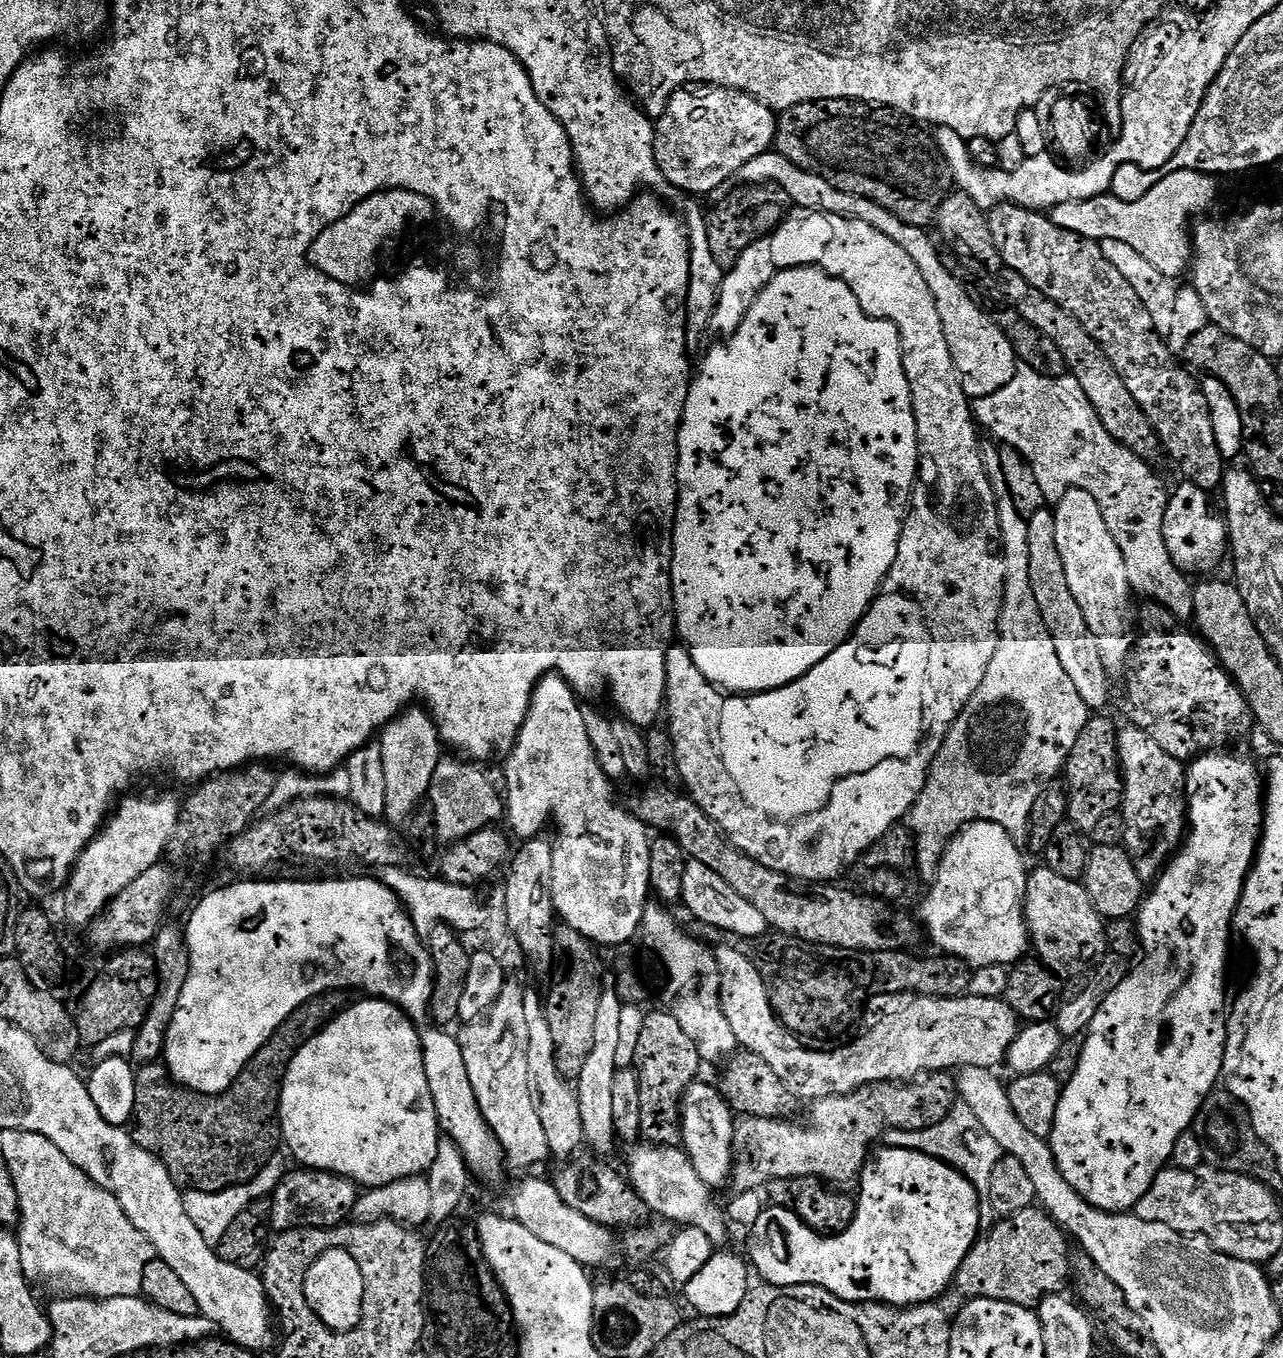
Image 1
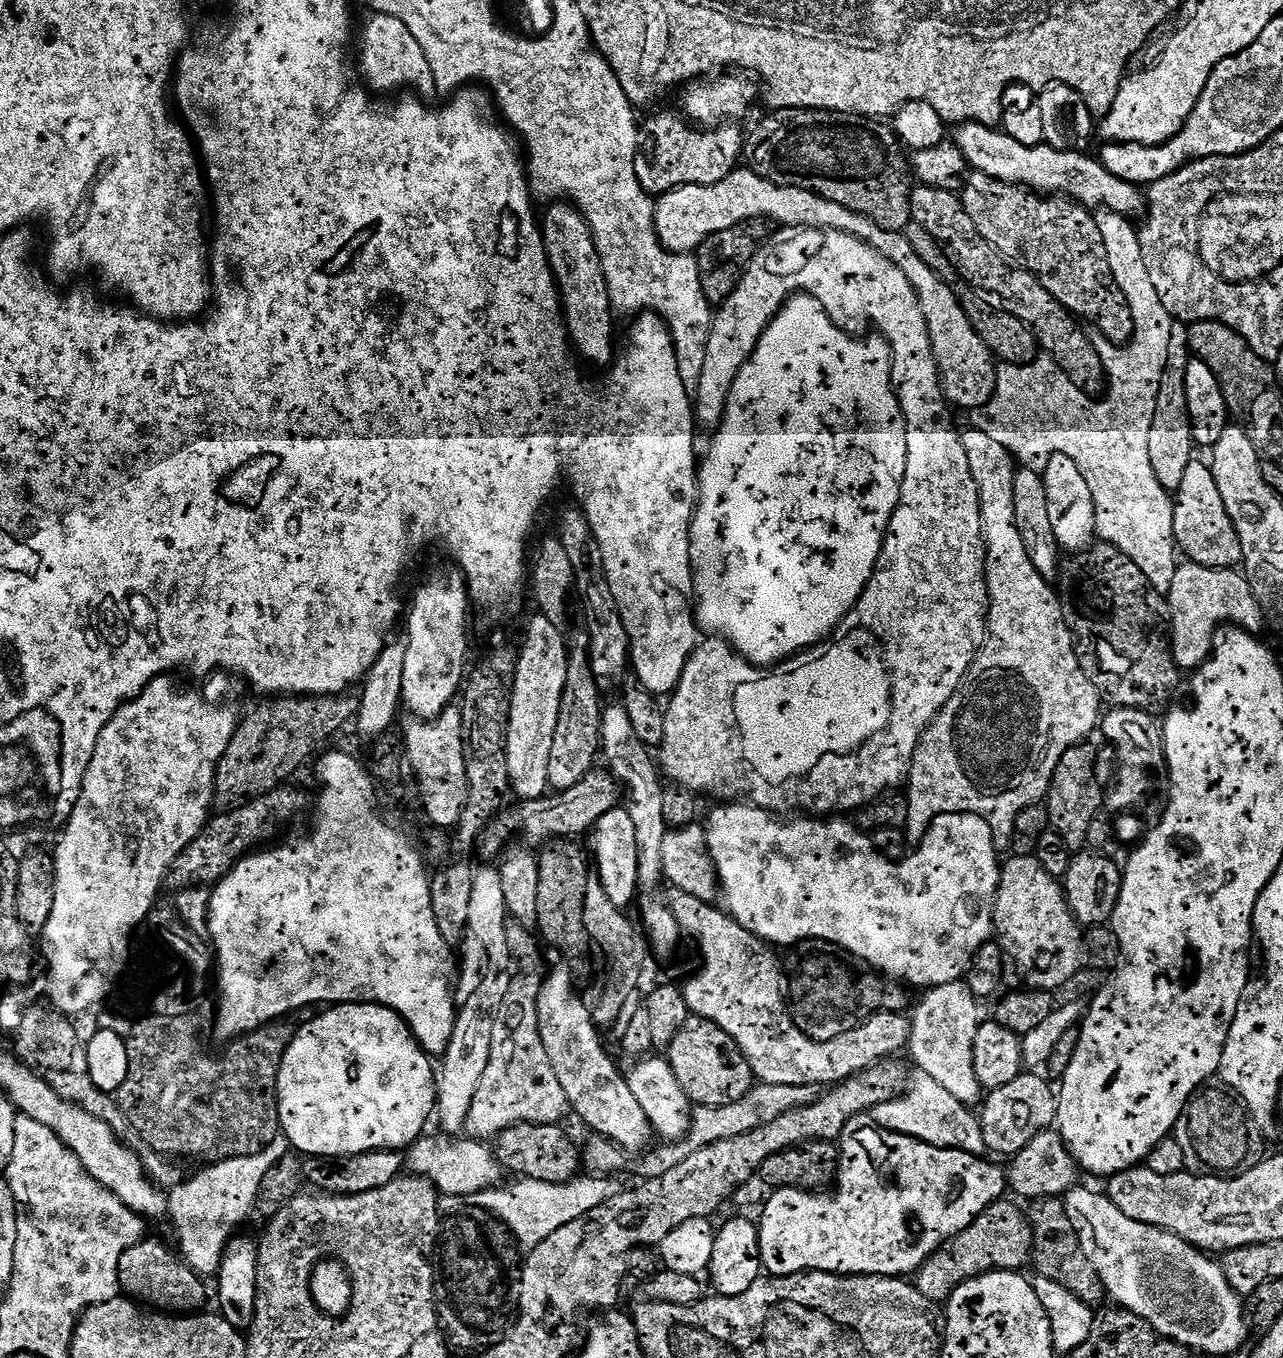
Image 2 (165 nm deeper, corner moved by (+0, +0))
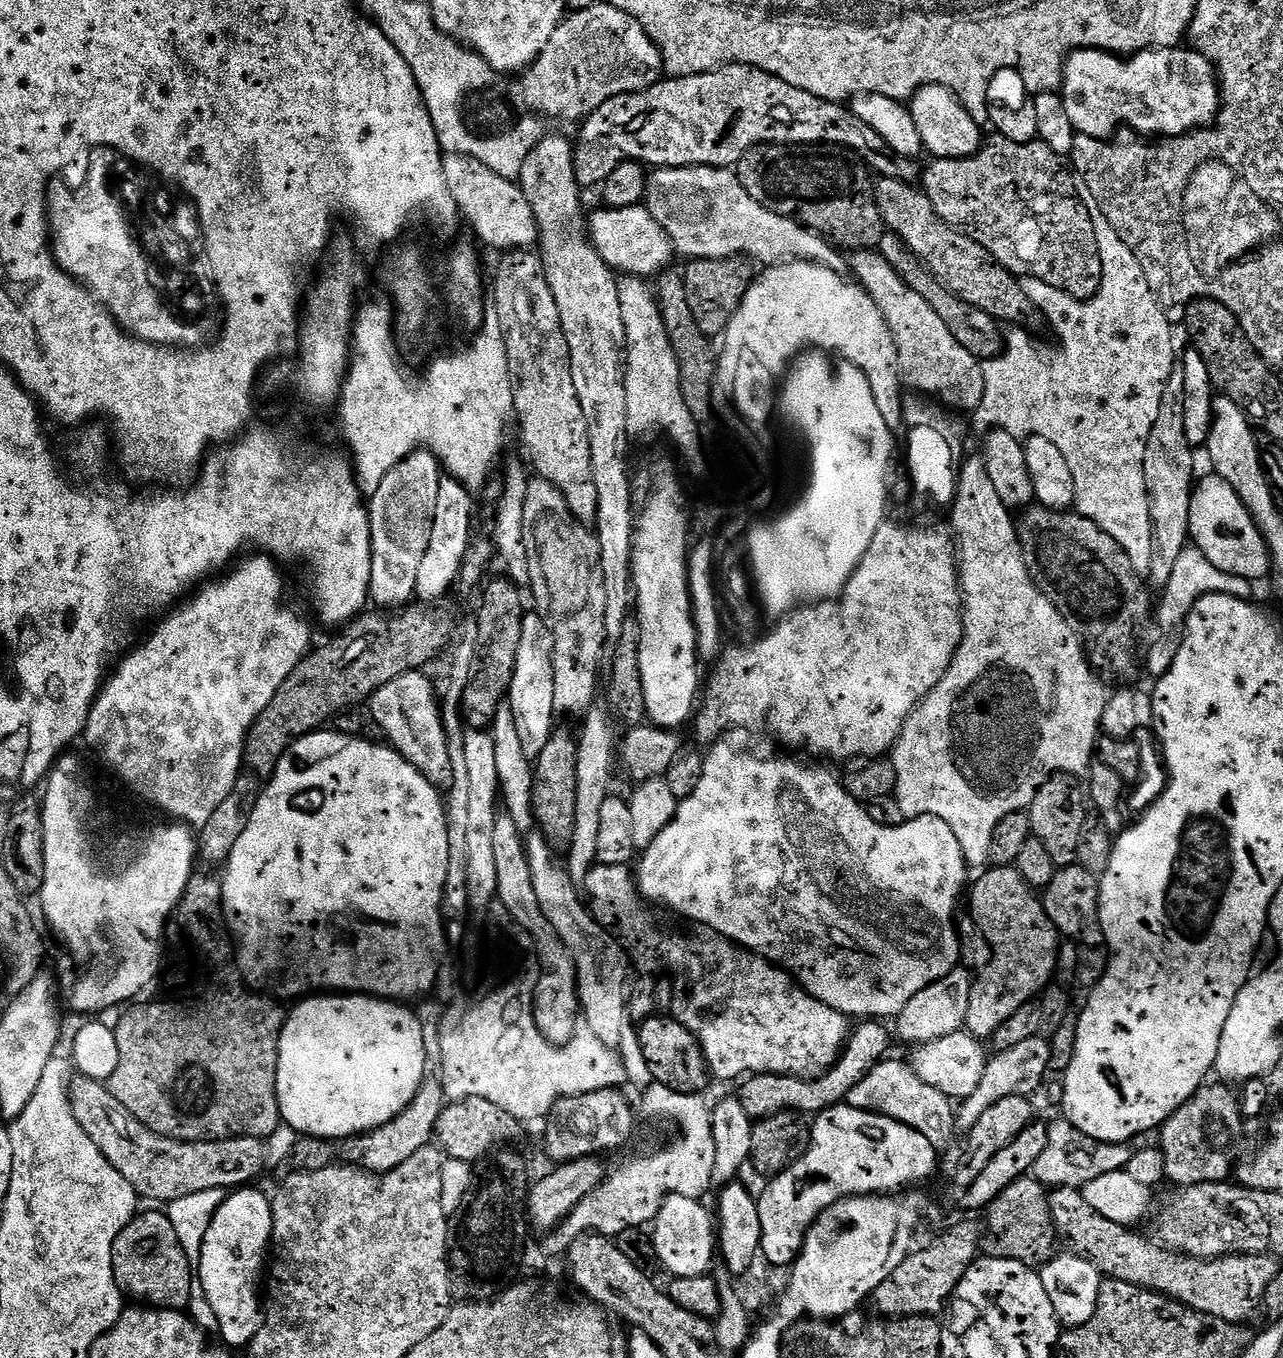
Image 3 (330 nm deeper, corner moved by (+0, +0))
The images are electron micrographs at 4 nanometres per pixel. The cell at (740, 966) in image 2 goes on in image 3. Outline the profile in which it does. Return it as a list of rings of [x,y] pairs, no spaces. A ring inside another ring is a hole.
[[[597,863],[595,867],[589,871],[586,888],[588,888],[589,898],[592,899],[592,902],[590,901],[590,911],[600,923],[605,926],[611,925],[613,929],[621,928],[630,939],[636,940],[636,944],[640,948],[668,948],[664,952],[664,960],[668,963],[668,968],[672,971],[673,978],[676,979],[672,984],[673,990],[676,991],[676,1001],[672,1004],[673,1010],[676,1011],[673,1012],[674,1018],[682,1026],[686,1026],[688,1032],[693,1032],[696,1035],[700,1049],[704,1051],[704,1061],[708,1064],[708,1071],[715,1079],[717,1076],[720,1080],[737,1079],[736,1081],[739,1081],[749,1074],[768,1073],[770,1075],[797,1076],[799,1079],[815,1080],[817,1076],[821,1076],[825,1072],[830,1071],[840,1059],[841,1052],[845,1048],[845,1044],[848,1042],[850,1035],[850,1025],[848,1026],[848,1024],[850,1024],[849,1017],[842,1015],[838,1010],[834,1010],[830,1006],[826,1006],[821,1000],[815,1000],[809,992],[804,991],[804,989],[796,983],[796,977],[793,976],[791,972],[773,964],[771,960],[764,959],[763,956],[756,955],[755,952],[748,951],[747,948],[733,944],[731,940],[727,940],[724,936],[717,936],[715,934],[704,934],[708,936],[663,936],[662,933],[656,932],[655,926],[652,925],[652,916],[648,913],[649,905],[642,899],[641,893],[638,891],[633,869],[629,867],[628,864]]]

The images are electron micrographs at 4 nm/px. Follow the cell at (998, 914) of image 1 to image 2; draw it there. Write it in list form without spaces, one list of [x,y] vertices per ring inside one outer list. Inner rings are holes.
[[[724,802],[712,812],[712,817],[706,823],[706,831],[708,833],[708,855],[711,856],[714,866],[716,867],[716,878],[720,882],[720,890],[722,893],[722,904],[729,916],[738,922],[738,926],[742,926],[746,930],[750,930],[750,934],[754,934],[757,940],[764,941],[765,945],[773,946],[772,944],[796,944],[799,940],[825,940],[828,944],[833,944],[833,949],[839,950],[841,953],[847,954],[849,957],[855,958],[857,961],[863,962],[869,969],[875,970],[885,977],[891,978],[896,982],[903,982],[905,985],[911,986],[913,989],[931,990],[938,986],[946,986],[947,984],[954,984],[963,981],[968,974],[968,968],[972,965],[972,959],[976,956],[976,951],[982,945],[989,943],[994,936],[994,925],[992,922],[992,915],[994,914],[994,906],[996,905],[996,895],[998,894],[998,886],[1000,885],[1000,869],[1002,867],[1001,857],[998,855],[996,846],[996,837],[993,836],[988,823],[984,821],[981,816],[974,814],[966,814],[965,812],[951,812],[950,814],[942,814],[938,818],[932,820],[932,825],[928,827],[928,832],[924,835],[924,839],[919,841],[916,853],[906,855],[904,859],[898,861],[890,861],[884,856],[880,855],[880,851],[872,844],[872,837],[869,833],[860,831],[855,823],[852,824],[851,819],[848,818],[800,818],[804,820],[788,820],[792,818],[777,818],[771,811],[763,806],[757,806],[752,802]]]

